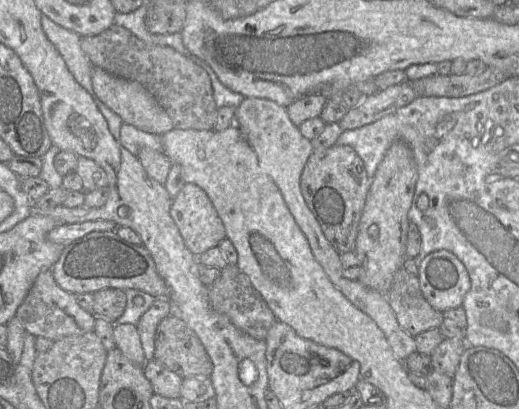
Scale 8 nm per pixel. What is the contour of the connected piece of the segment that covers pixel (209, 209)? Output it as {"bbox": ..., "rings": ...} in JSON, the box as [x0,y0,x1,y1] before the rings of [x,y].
{"bbox":[171,183,226,256],"rings":[[[185,183],[171,205],[171,217],[188,249],[196,256],[219,246],[226,238],[224,224],[206,192],[194,183]]]}

